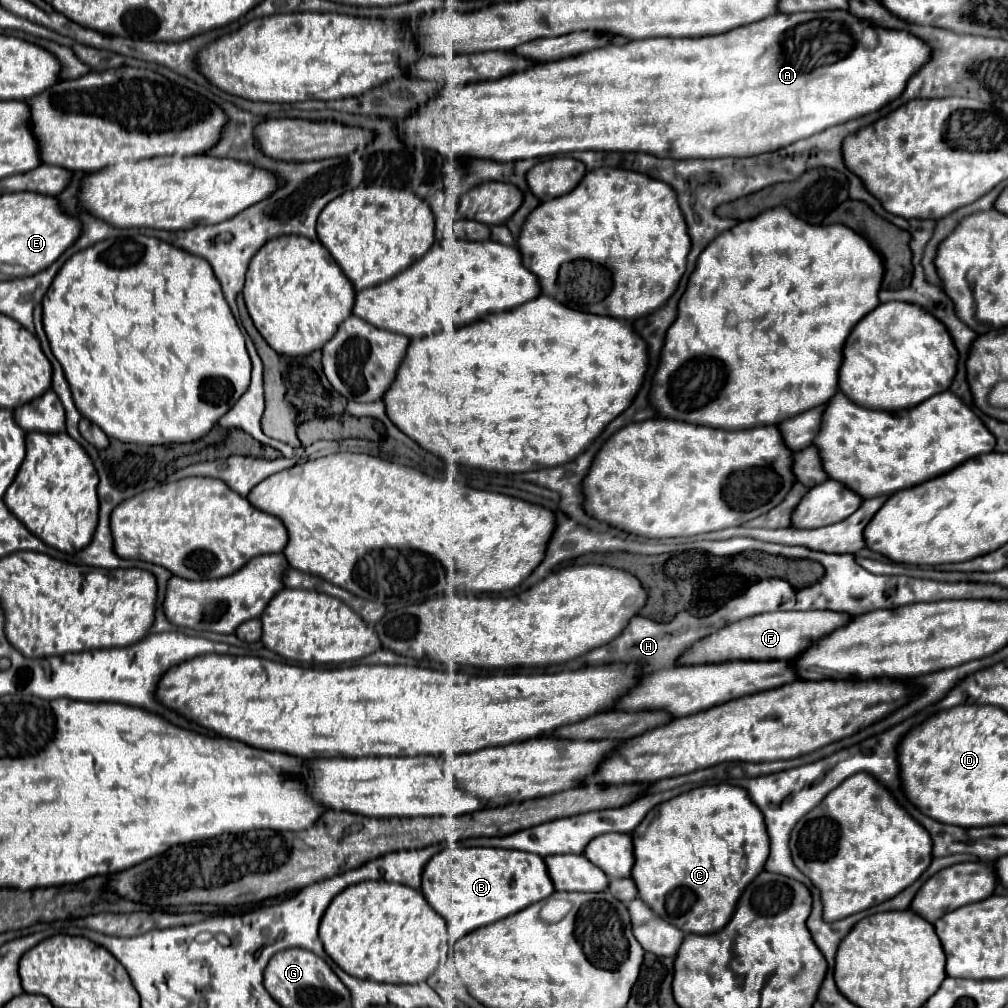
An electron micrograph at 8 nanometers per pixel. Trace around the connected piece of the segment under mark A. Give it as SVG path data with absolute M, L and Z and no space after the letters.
M826 10L826 12L804 12L804 14L774 14L760 22L752 22L740 28L734 28L724 34L714 36L700 36L700 38L648 38L648 40L634 40L626 46L604 46L596 48L572 58L546 62L546 64L534 64L522 72L508 74L506 78L498 80L486 80L486 82L470 82L470 84L446 84L438 90L434 98L430 98L426 104L416 108L412 114L408 114L400 124L400 138L406 146L414 148L426 148L434 150L438 154L444 154L446 158L454 160L458 156L470 156L470 158L484 158L494 162L516 162L526 158L538 158L538 156L554 156L554 154L568 154L576 150L604 150L604 152L644 152L658 158L674 158L674 160L686 160L686 158L726 158L726 156L756 156L764 152L774 152L778 148L784 148L796 140L810 138L812 134L818 134L826 130L828 126L844 124L852 118L860 118L864 114L870 114L874 110L880 110L884 104L898 98L908 78L912 76L912 70L928 58L928 50L912 38L912 34L904 34L904 30L878 30L878 46L874 50L864 48L862 44L862 32L864 22L858 18L852 18L850 12L844 10Z

